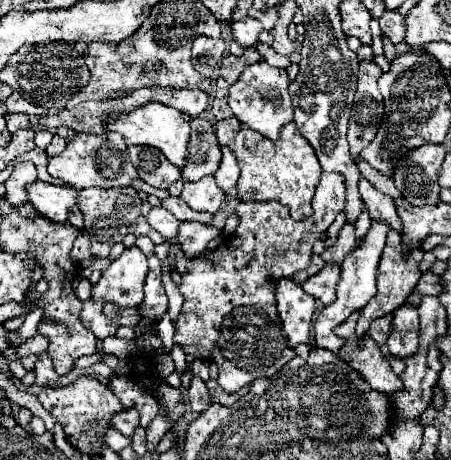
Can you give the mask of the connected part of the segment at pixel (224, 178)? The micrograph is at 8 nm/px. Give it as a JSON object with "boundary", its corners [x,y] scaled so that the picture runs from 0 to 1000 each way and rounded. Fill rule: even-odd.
{"boundary":[[[506,317],[492,322],[492,352],[475,378],[479,396],[488,400],[492,413],[514,413],[528,396],[528,383],[532,383],[532,365],[528,365],[528,352],[523,352],[523,339],[514,335],[514,326]]]}

